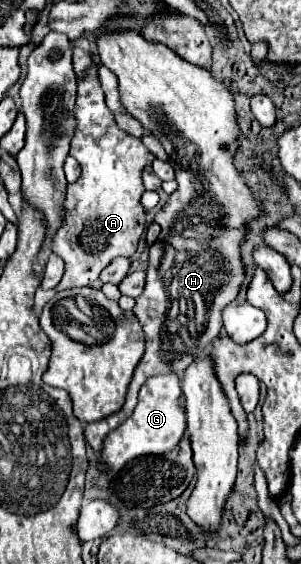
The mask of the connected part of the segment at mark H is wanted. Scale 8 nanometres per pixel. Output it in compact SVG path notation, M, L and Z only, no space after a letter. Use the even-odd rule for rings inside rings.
M124 29L114 33L100 33L100 37L96 39L96 45L98 45L100 61L118 77L118 93L120 93L122 105L168 151L168 163L174 165L176 181L178 181L178 189L168 197L168 203L156 215L156 223L162 227L162 231L156 243L150 247L146 287L134 305L134 315L138 317L146 333L146 351L130 381L124 407L118 413L106 419L88 423L84 427L88 443L92 445L94 451L100 451L102 439L132 415L136 407L138 391L148 377L164 375L164 373L182 375L188 369L188 365L194 359L202 357L206 353L206 347L220 335L222 309L236 299L238 289L242 285L240 243L246 233L244 225L248 219L258 217L260 209L252 199L252 193L248 191L246 183L242 181L242 177L232 165L232 153L236 151L234 139L238 135L232 93L222 83L214 81L208 69L182 61L182 57L166 49L166 45L158 41L148 41L138 31ZM194 165L198 165L200 169L196 171ZM180 213L192 213L192 227L176 225Z

